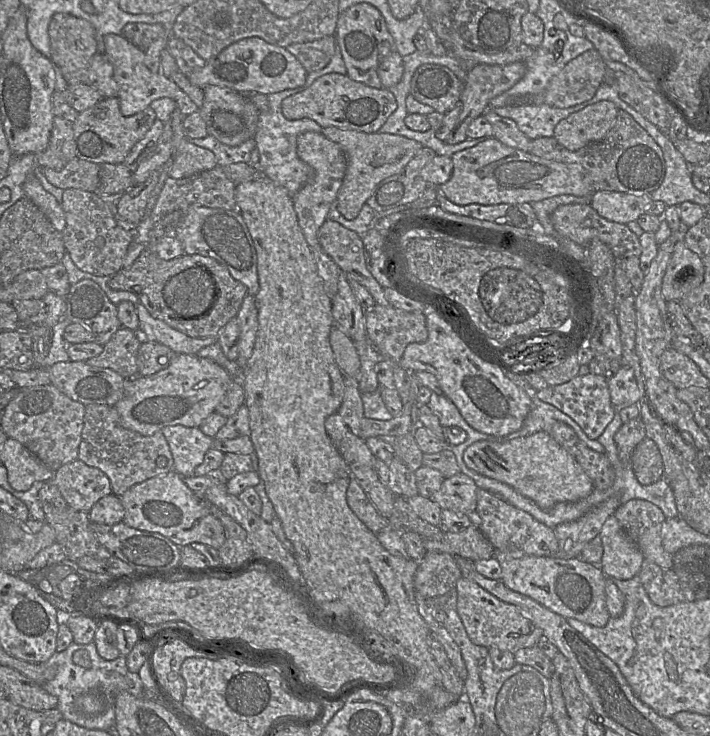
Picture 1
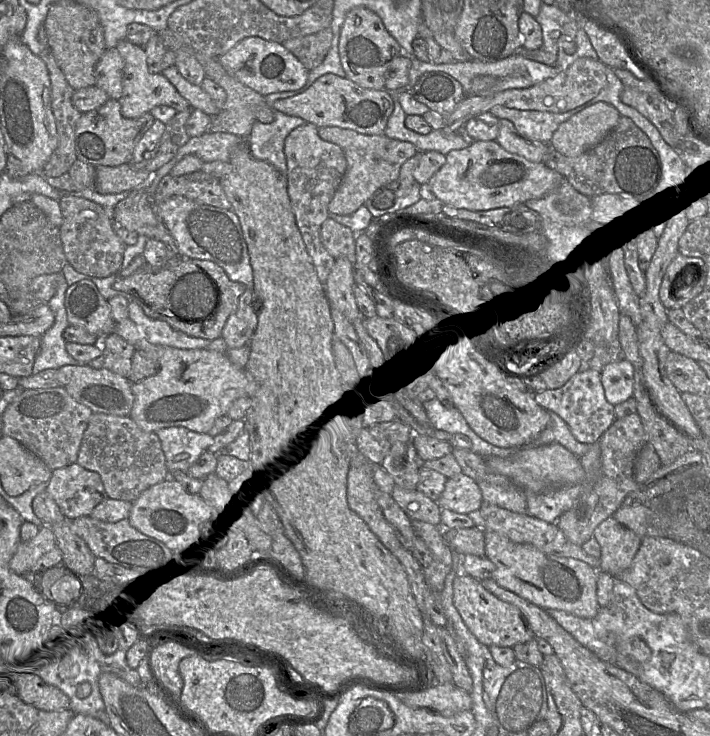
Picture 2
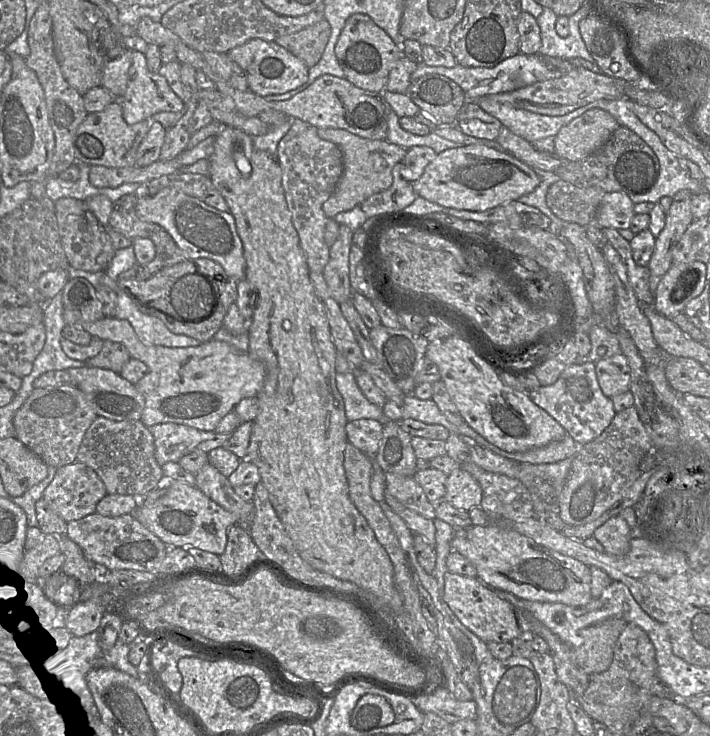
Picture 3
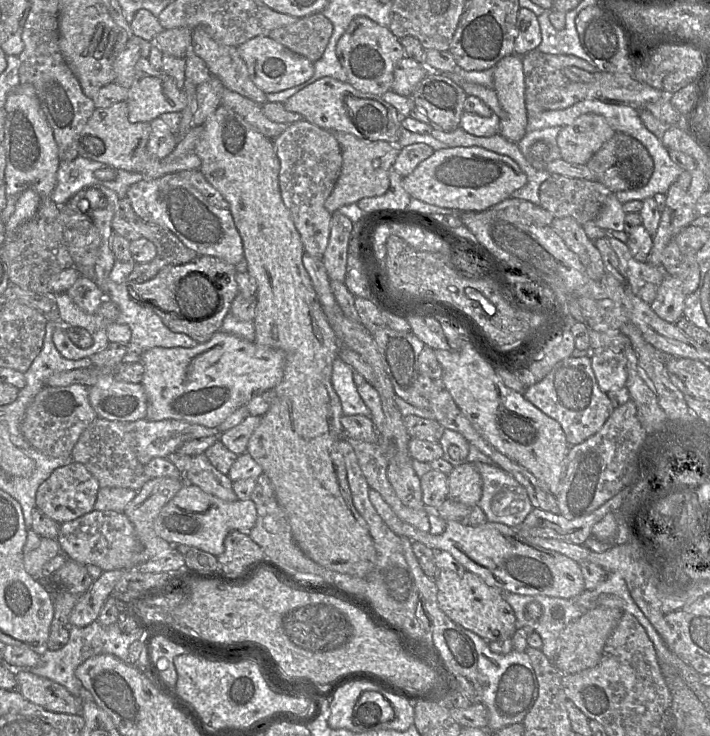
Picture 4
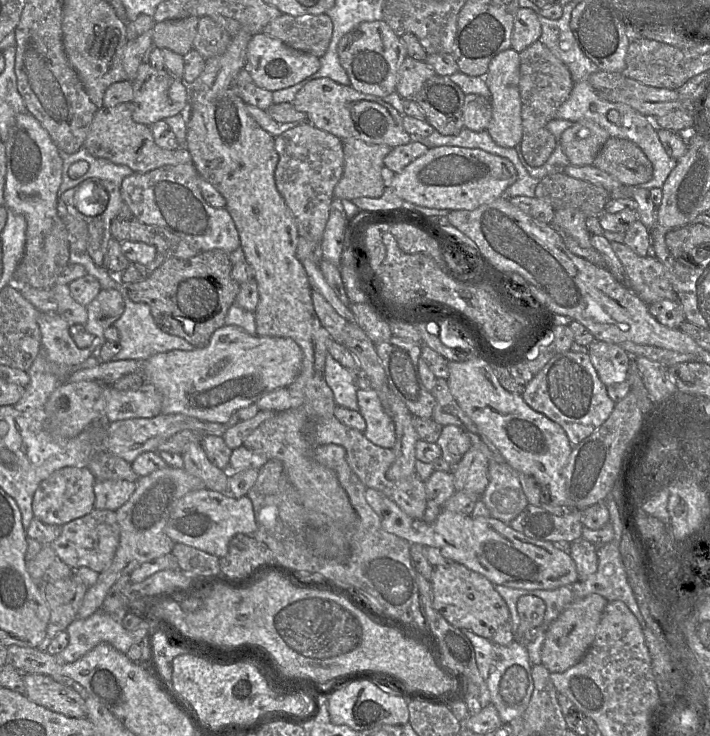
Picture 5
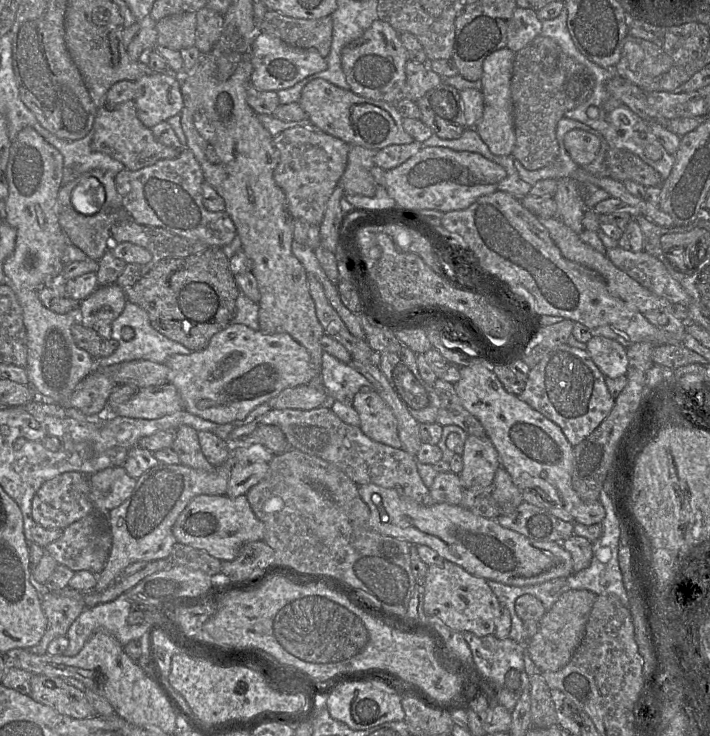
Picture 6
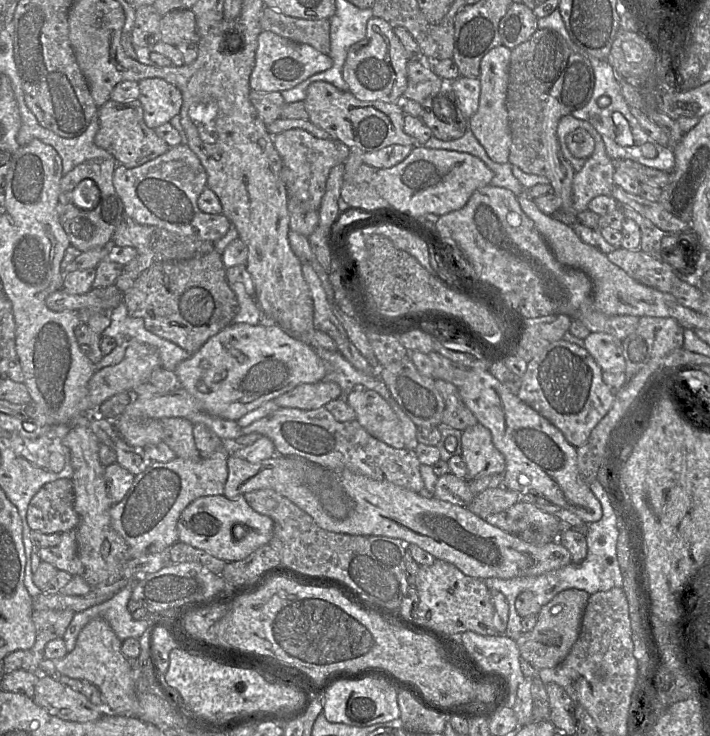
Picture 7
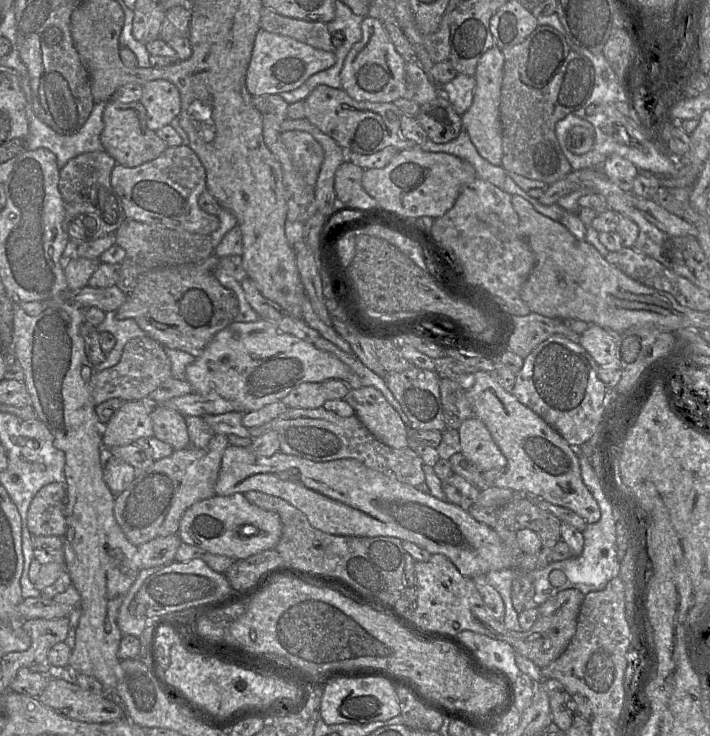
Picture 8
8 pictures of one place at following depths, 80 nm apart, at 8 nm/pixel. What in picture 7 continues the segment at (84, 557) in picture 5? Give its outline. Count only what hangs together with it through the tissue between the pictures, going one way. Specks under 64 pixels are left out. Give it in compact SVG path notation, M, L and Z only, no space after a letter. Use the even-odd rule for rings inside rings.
M75 529L62 533L61 542L57 546L37 548L37 553L43 562L52 564L58 570L72 576L81 576L83 573L83 564L77 553Z

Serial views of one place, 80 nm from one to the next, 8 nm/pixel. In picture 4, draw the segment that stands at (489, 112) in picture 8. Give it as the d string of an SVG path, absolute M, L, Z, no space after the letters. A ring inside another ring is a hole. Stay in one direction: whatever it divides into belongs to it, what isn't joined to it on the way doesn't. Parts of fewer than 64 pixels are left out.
M518 54L505 56L491 69L493 69L492 88L505 112L504 118L500 119L499 134L513 143L518 143L527 133L522 56Z

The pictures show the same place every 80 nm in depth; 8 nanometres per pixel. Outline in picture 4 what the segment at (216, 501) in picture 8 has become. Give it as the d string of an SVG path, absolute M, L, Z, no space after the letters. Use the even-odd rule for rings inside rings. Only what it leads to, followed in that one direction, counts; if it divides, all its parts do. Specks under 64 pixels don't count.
M184 483L177 494L161 509L154 521L156 534L172 545L196 547L216 557L224 552L224 540L232 530L248 531L256 524L257 511L251 499L224 501L198 486Z

